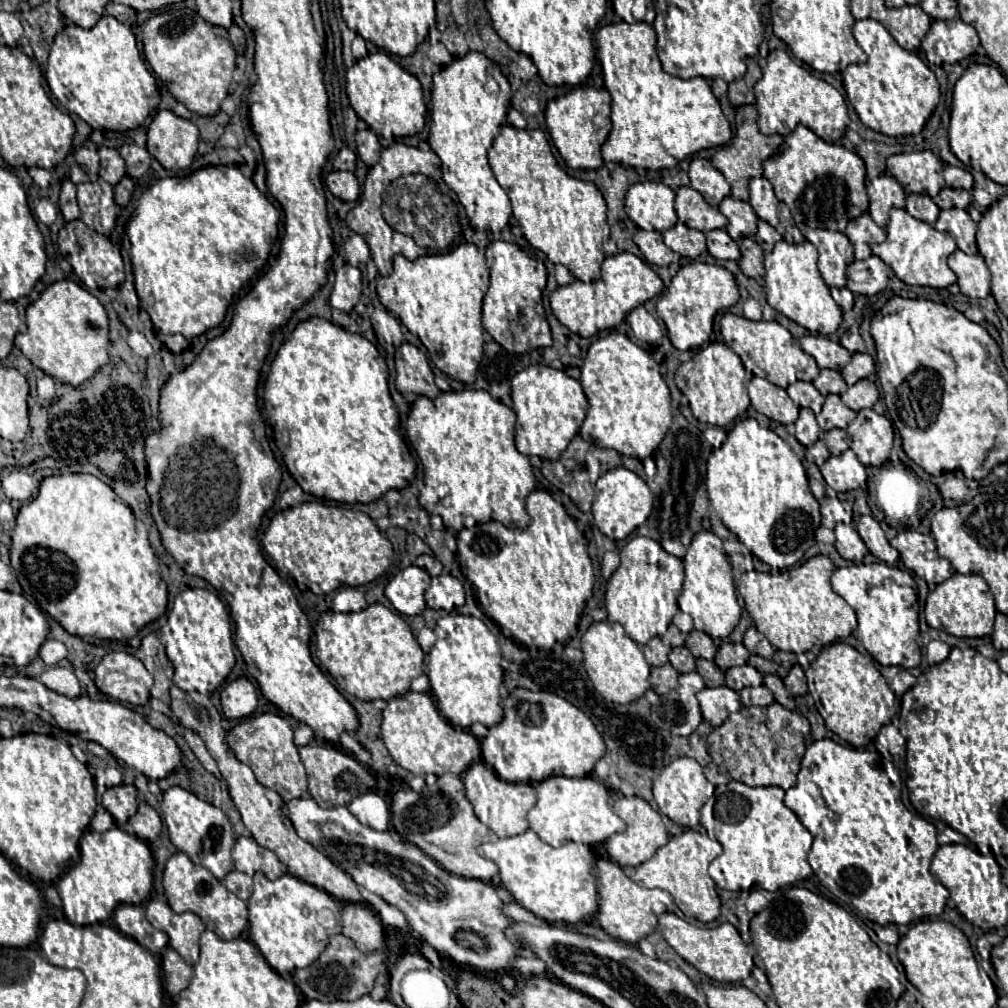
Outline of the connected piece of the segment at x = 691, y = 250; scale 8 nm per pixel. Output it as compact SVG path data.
M678 222L674 228L664 232L664 242L668 248L672 248L676 254L684 258L696 258L702 252L706 252L706 238L704 232L692 230Z

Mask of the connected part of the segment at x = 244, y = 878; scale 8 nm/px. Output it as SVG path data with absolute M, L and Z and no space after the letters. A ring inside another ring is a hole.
M232 870L226 878L224 878L224 886L234 892L240 900L248 902L250 894L252 894L252 876L244 874L244 872L238 872L238 870Z

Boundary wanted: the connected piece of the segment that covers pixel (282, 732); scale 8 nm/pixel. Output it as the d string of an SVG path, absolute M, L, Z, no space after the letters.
M260 714L260 716L248 718L236 724L226 734L226 744L242 764L252 768L256 780L262 786L278 792L284 802L308 796L308 776L298 756L298 748L292 742L292 726L282 716Z

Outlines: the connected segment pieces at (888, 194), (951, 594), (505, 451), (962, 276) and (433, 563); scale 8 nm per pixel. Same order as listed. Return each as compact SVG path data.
M882 174L874 180L870 180L866 190L870 196L870 210L868 212L870 212L872 220L884 228L888 224L890 210L904 208L906 192L904 192L902 184L890 174Z
M952 574L944 584L938 584L926 600L926 622L936 628L944 630L952 636L968 636L968 638L984 638L992 634L994 628L994 596L986 584L986 580L978 574Z
M486 390L442 392L434 400L418 396L406 422L406 434L424 466L424 488L420 492L422 508L430 514L438 514L444 520L444 526L456 532L488 520L498 520L508 528L526 528L530 524L526 496L534 490L536 478L528 456L520 454L514 446L514 426L514 410L494 400Z
M962 250L952 252L948 266L958 276L960 292L968 298L990 296L990 272L980 254L964 254Z
M418 556L414 564L424 568L430 576L440 576L442 574L442 562L438 558L434 558L434 556Z

